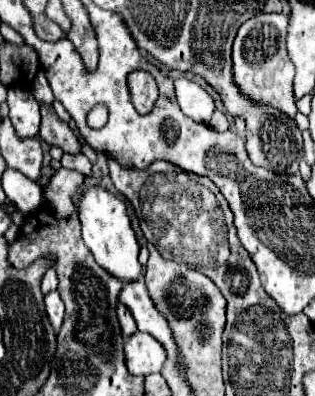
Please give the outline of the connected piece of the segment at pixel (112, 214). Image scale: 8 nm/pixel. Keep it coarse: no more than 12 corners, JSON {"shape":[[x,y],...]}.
{"shape":[[106,189],[80,197],[82,239],[124,283],[144,267],[126,205]]}

